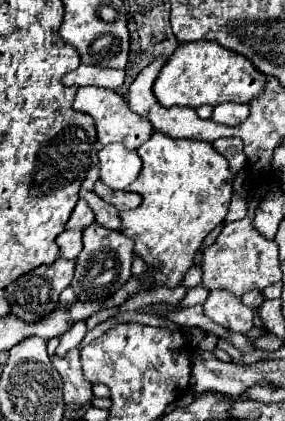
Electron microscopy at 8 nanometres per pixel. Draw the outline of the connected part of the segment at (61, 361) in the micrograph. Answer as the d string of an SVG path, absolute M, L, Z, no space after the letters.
M71 348L67 356L51 356L53 368L61 374L63 380L63 394L67 404L81 404L81 402L91 402L93 392L91 384L87 382L83 370L81 370L81 356L77 348Z

